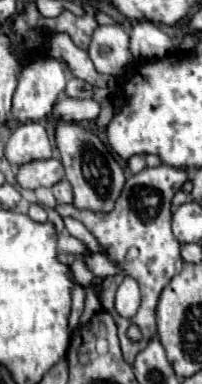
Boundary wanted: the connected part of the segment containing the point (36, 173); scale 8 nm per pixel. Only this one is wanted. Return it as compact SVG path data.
M56 158L32 160L30 164L18 166L18 172L16 172L16 182L28 190L36 190L40 186L50 188L56 182L60 182L62 178L64 178L64 168L60 160Z

